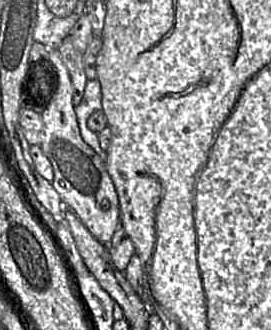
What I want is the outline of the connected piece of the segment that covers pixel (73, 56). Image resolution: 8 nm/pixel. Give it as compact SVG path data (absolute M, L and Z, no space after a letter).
M69 35L62 40L58 51L70 75L73 88L72 103L75 107L80 104L88 81L83 65L84 53L75 49Z

